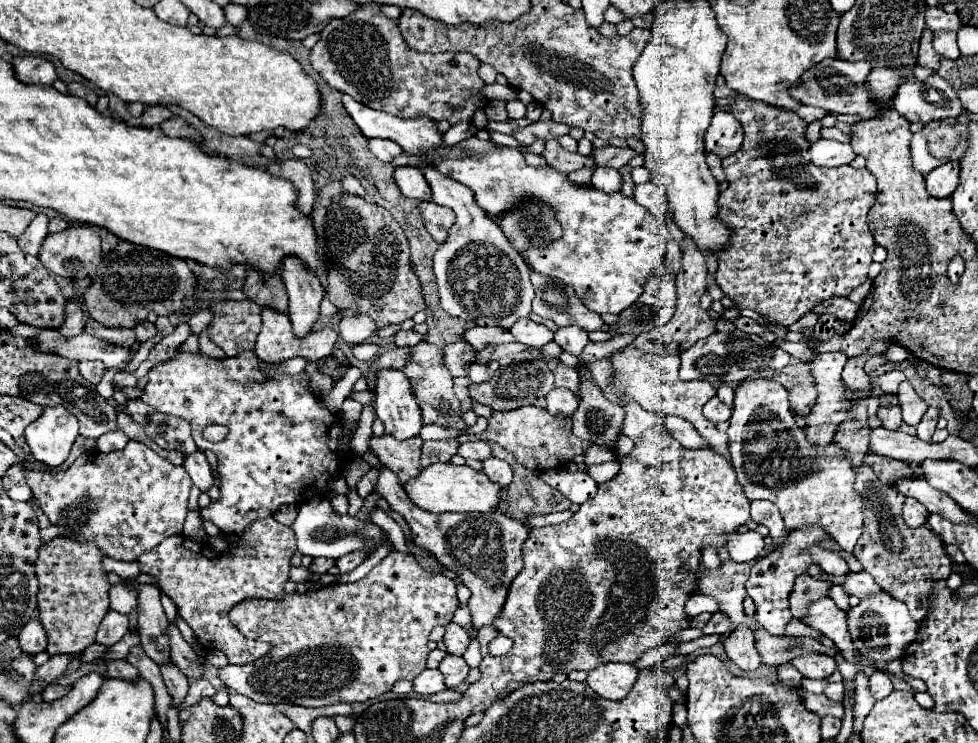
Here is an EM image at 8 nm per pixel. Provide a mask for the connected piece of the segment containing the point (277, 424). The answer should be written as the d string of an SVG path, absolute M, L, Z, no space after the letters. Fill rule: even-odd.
M177 349L169 361L157 363L157 365L147 373L147 379L149 379L149 381L147 381L147 385L145 385L145 389L143 389L143 395L141 395L143 403L147 403L151 409L155 409L155 411L159 411L159 413L185 419L185 421L191 425L191 435L193 435L197 447L199 447L201 451L211 449L211 451L217 455L217 473L219 473L219 479L221 479L221 485L219 485L221 495L219 495L217 501L213 501L213 503L209 503L205 509L201 509L201 517L203 517L205 521L211 521L213 525L217 525L217 527L221 529L221 533L225 533L225 535L231 535L231 533L241 535L241 533L245 533L255 521L275 515L277 509L283 507L283 505L301 505L301 503L311 501L311 499L317 499L317 497L327 497L329 483L341 475L341 471L343 471L343 467L341 467L343 461L345 461L347 457L351 457L351 439L347 441L347 445L341 443L341 439L343 439L343 435L345 435L345 423L343 423L343 419L341 419L337 413L333 413L333 411L327 409L327 403L325 403L323 399L319 399L319 397L313 393L313 389L311 389L311 385L309 385L309 383L311 383L311 377L309 377L305 371L301 371L299 375L285 375L283 371L269 373L269 371L261 369L261 359L259 359L253 351L241 351L241 353L235 355L235 357L213 359L213 357L209 357L209 355L201 353L201 351L199 351L199 353L185 353L185 351ZM207 423L225 425L225 427L229 429L227 437L225 437L223 441L219 441L219 443L209 443L209 441L205 441L203 435L201 435L201 429L203 429L203 425L207 425Z

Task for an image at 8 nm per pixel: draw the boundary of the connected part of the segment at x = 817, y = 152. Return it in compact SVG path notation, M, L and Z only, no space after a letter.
M819 139L811 143L807 151L811 155L811 163L819 167L839 167L855 159L855 153L849 143L841 143L833 139Z

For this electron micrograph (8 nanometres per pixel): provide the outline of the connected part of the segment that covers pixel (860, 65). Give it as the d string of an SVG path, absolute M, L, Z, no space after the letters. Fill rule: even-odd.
M823 59L819 65L807 69L801 75L801 85L793 85L791 97L797 99L803 105L813 105L813 107L821 107L833 113L851 113L851 115L861 115L861 119L867 117L875 117L875 103L871 101L871 97L867 97L867 91L863 87L863 81L869 73L869 65L865 61L857 61L857 63L849 63L849 61L841 61L841 59Z

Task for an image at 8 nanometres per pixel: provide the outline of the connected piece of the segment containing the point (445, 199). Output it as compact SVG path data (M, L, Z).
M433 165L425 167L423 175L433 191L433 203L451 207L457 215L455 225L449 229L447 241L439 245L433 257L441 307L451 317L483 327L509 329L517 319L529 317L535 291L529 281L529 269L523 257L509 245L495 221L491 221L491 217L477 205L475 193L467 189L467 185L453 181Z

